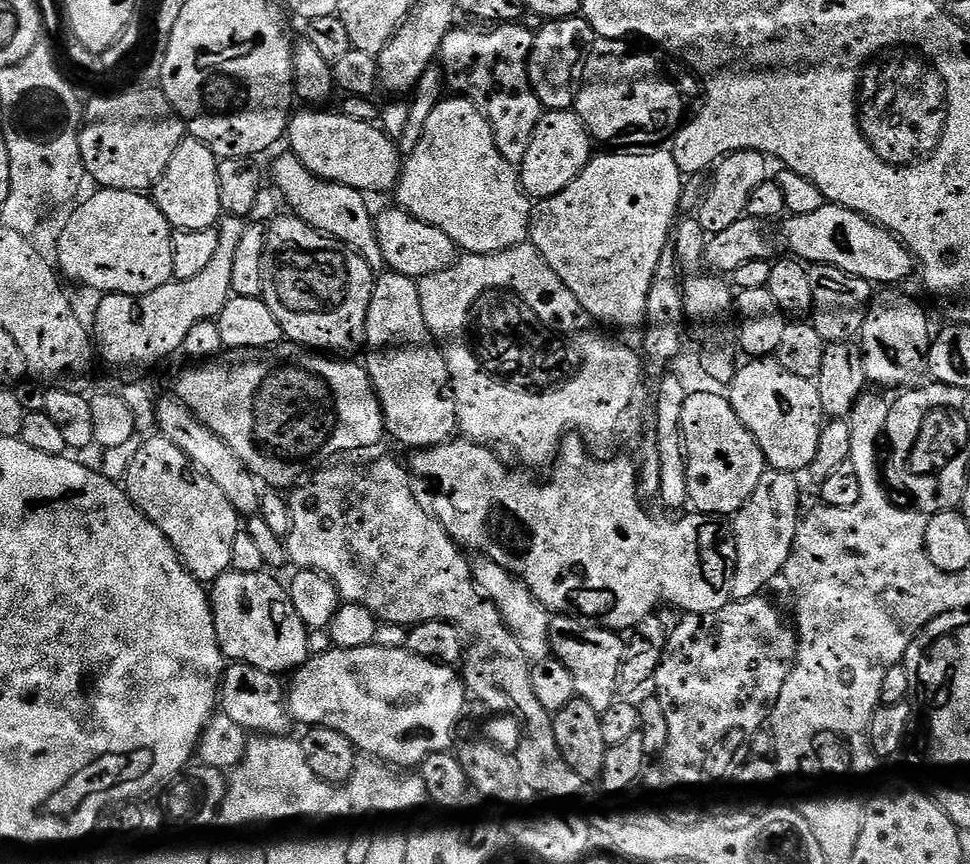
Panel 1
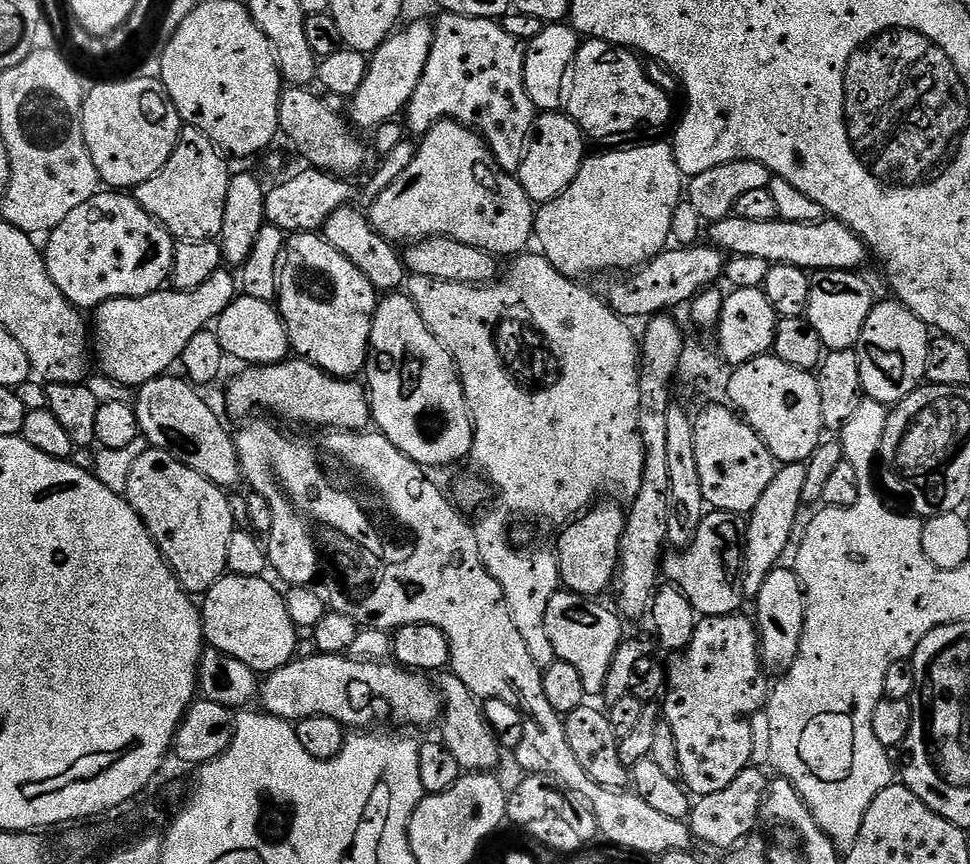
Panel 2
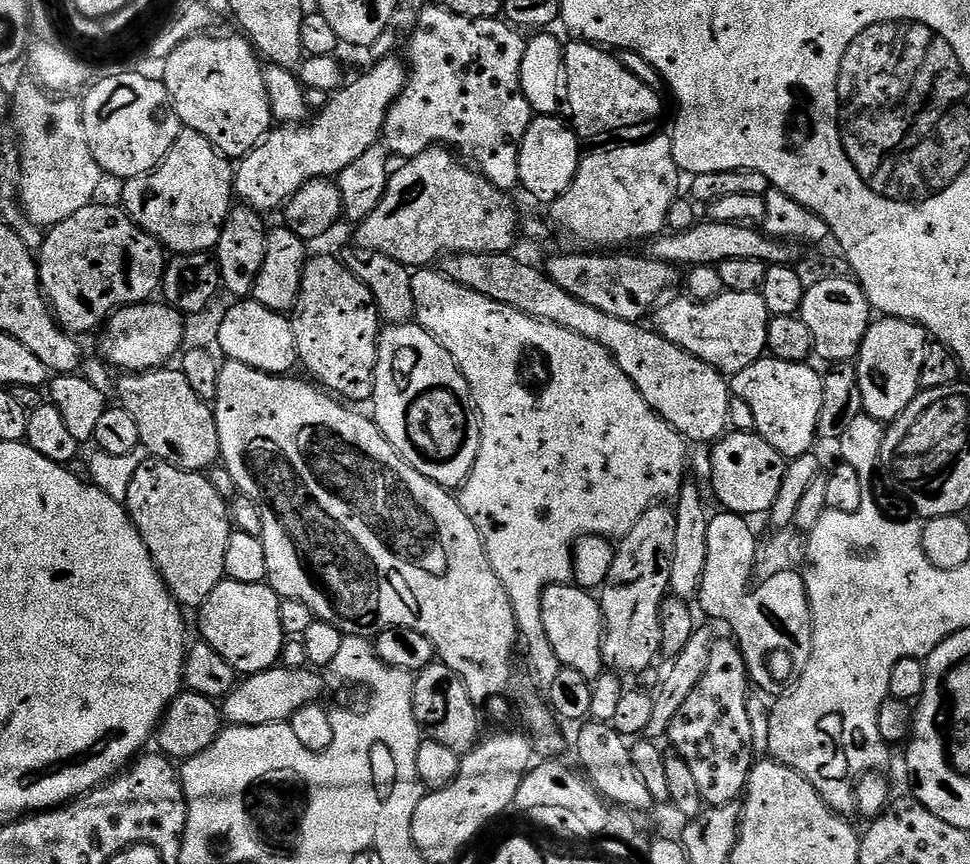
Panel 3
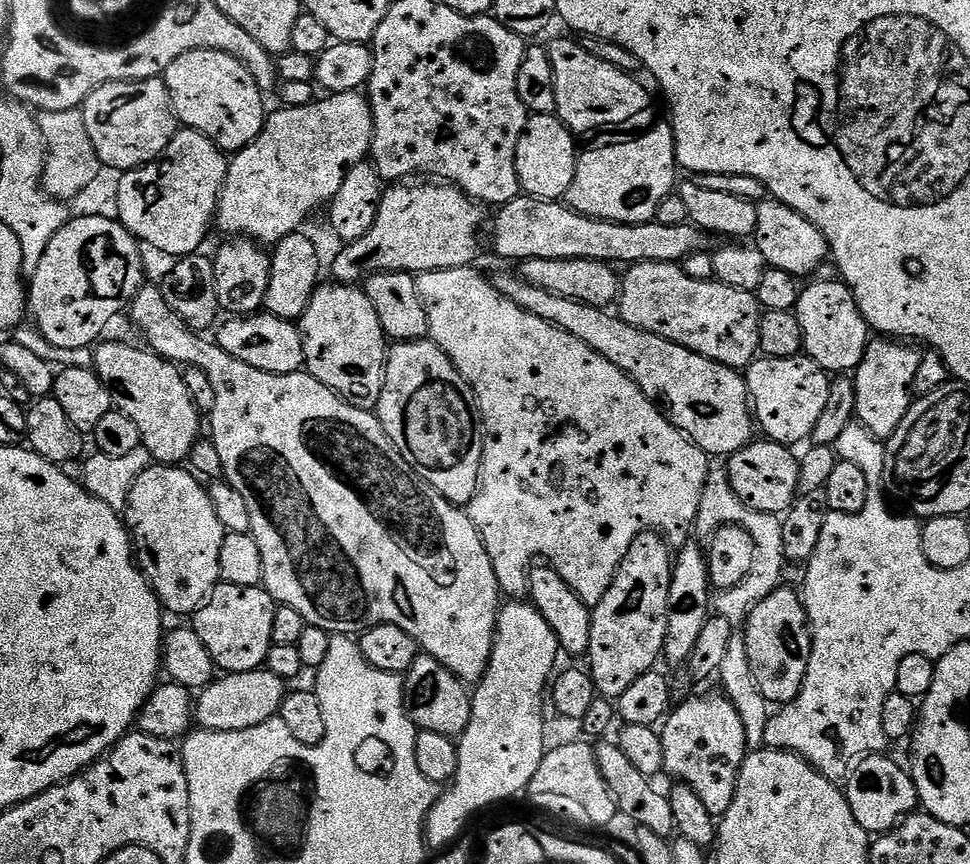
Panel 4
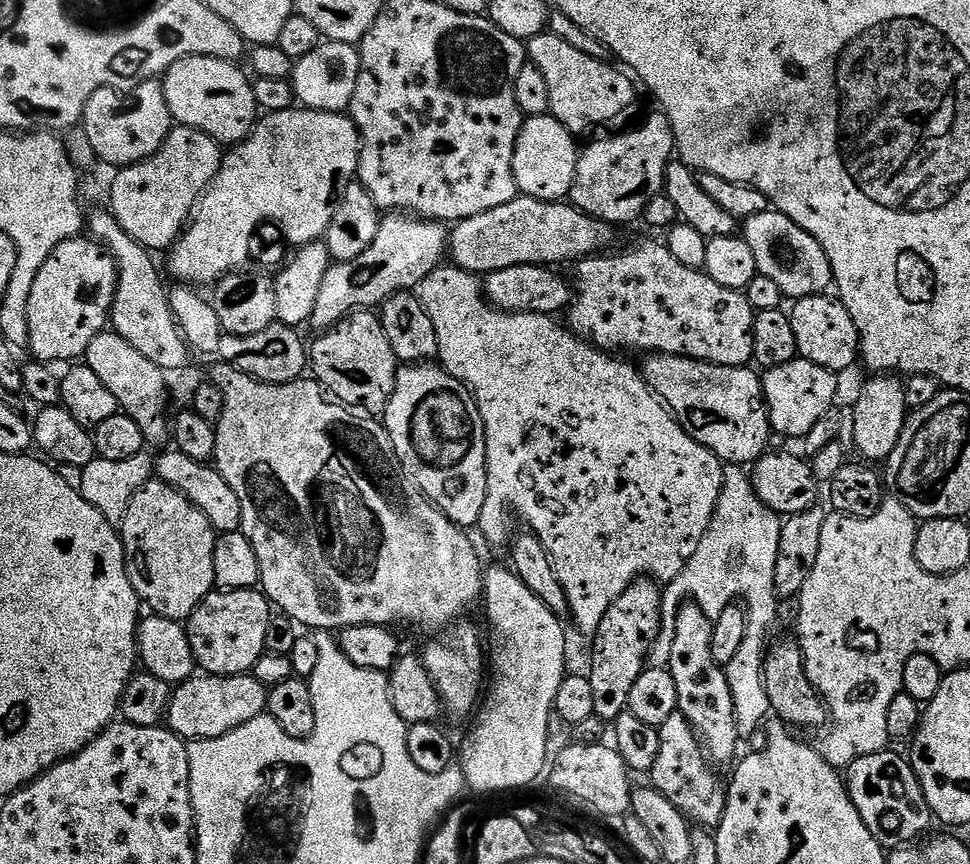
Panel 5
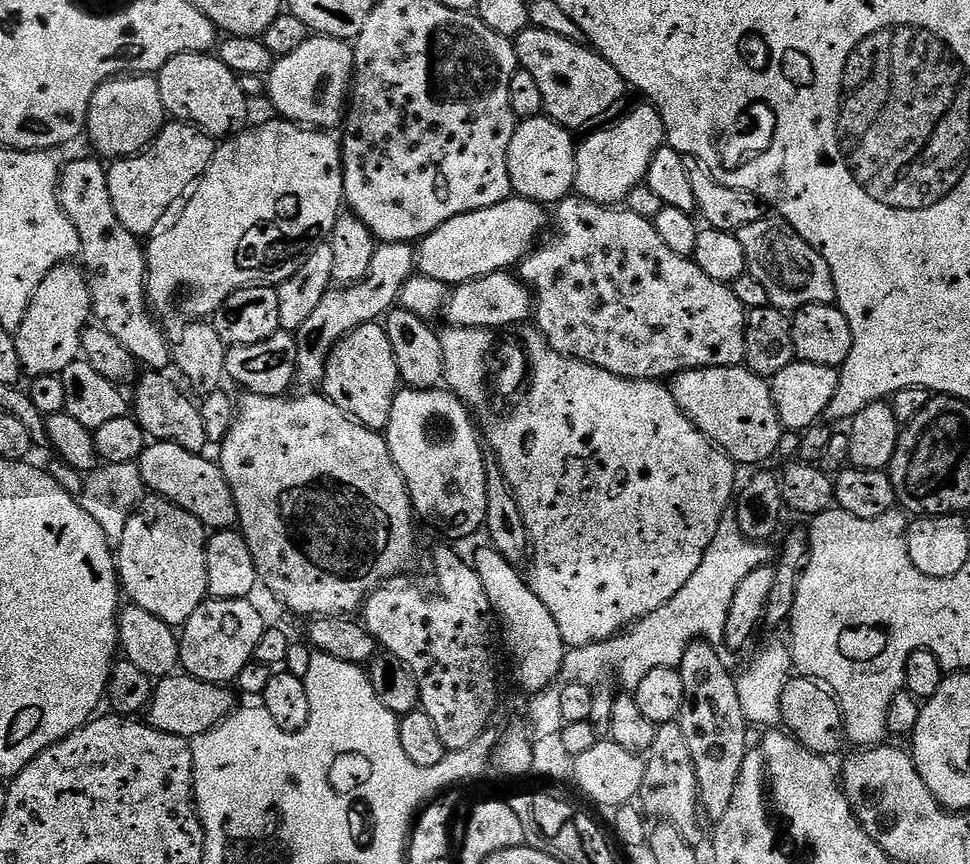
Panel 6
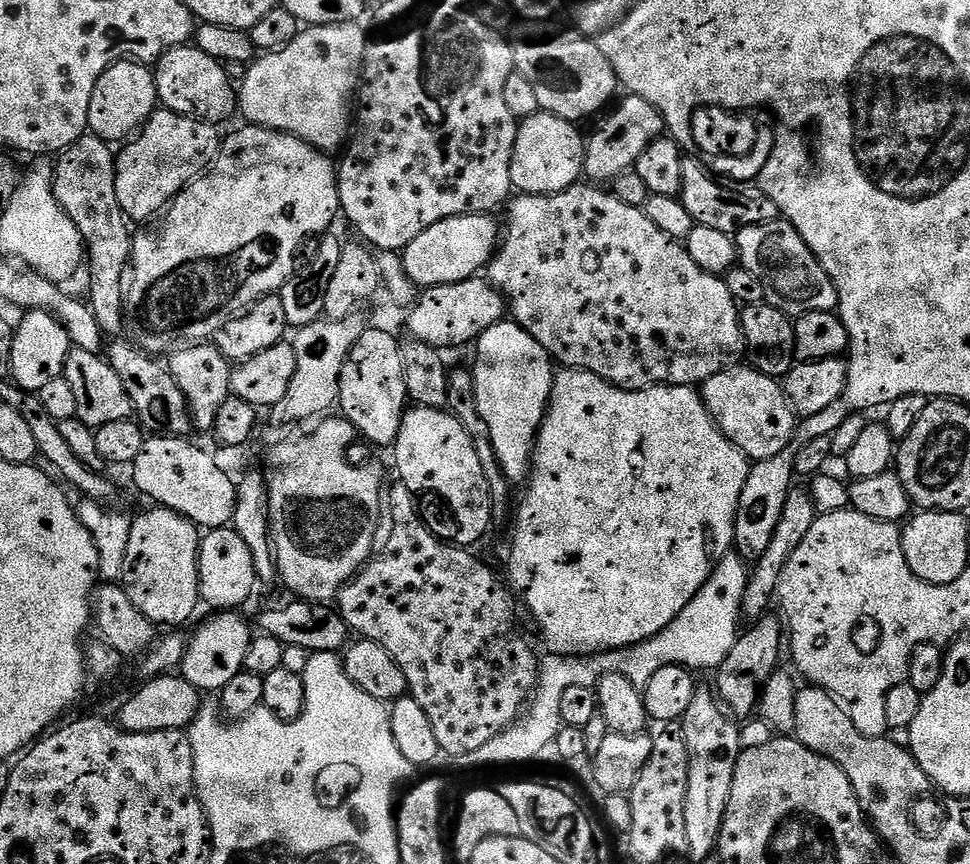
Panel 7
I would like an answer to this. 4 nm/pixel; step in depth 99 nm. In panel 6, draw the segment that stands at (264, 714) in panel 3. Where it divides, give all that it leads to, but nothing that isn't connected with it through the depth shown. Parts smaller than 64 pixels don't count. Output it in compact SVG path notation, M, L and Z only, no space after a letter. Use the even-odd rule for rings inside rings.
M187 674L165 676L152 689L152 700L146 709L147 723L166 734L185 738L200 736L232 715L237 704L231 691L231 687L202 682Z

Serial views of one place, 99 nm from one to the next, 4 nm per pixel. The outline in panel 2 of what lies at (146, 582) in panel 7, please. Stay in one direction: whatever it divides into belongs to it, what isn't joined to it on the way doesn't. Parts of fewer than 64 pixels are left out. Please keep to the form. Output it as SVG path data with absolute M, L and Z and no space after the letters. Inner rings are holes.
M149 446L131 467L125 493L128 505L142 518L146 530L154 538L158 550L185 592L208 592L228 572L226 553L230 547L230 538L238 527L231 514L229 493L225 489L198 474L198 470L190 470L190 466L178 462L178 458L170 453Z

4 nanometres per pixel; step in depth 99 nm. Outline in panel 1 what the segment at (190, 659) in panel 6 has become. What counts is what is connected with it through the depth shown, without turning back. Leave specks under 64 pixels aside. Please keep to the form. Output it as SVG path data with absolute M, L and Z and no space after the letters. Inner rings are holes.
M223 572L211 585L210 599L214 626L218 634L220 648L225 657L232 662L243 662L258 670L275 672L277 674L291 673L298 670L310 658L308 651L309 628L298 618L298 610L294 610L294 602L290 598L287 587L279 584L274 577L263 572Z

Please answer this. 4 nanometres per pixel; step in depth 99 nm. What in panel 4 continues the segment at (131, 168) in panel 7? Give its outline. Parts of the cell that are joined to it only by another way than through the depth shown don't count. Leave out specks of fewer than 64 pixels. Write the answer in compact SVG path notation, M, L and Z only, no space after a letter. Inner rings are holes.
M181 127L174 139L169 142L164 155L144 168L133 168L125 172L118 191L118 219L130 235L136 237L141 245L153 248L164 256L179 258L195 256L201 251L208 227L213 227L216 207L220 201L220 191L228 173L229 157L221 152L218 145L210 142L192 128Z

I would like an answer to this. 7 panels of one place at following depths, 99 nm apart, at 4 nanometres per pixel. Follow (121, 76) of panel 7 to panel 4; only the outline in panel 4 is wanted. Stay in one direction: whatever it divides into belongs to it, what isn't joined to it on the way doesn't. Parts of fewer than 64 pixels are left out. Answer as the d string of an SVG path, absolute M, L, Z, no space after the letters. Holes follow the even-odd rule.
M160 78L103 84L88 95L82 111L86 131L98 158L104 166L116 167L122 173L144 168L159 160L178 131L168 87Z

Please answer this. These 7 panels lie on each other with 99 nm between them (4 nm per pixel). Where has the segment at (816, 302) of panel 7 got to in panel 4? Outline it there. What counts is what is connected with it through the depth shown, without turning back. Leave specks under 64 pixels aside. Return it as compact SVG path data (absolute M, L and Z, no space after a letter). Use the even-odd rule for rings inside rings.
M765 198L756 204L758 210L758 226L754 243L758 250L766 258L768 267L786 270L786 274L797 278L805 278L811 272L816 272L820 268L820 263L830 256L830 249L824 232L818 230L814 222L810 222L807 216L798 214L790 206L786 206L783 200L773 200Z

